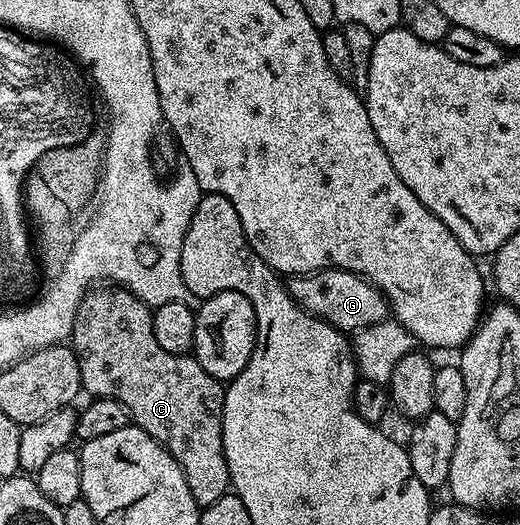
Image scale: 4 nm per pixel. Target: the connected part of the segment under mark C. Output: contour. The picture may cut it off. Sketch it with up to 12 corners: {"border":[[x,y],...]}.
{"border":[[123,286],[85,293],[80,385],[167,448],[203,508],[232,484],[226,386],[154,340]]}

